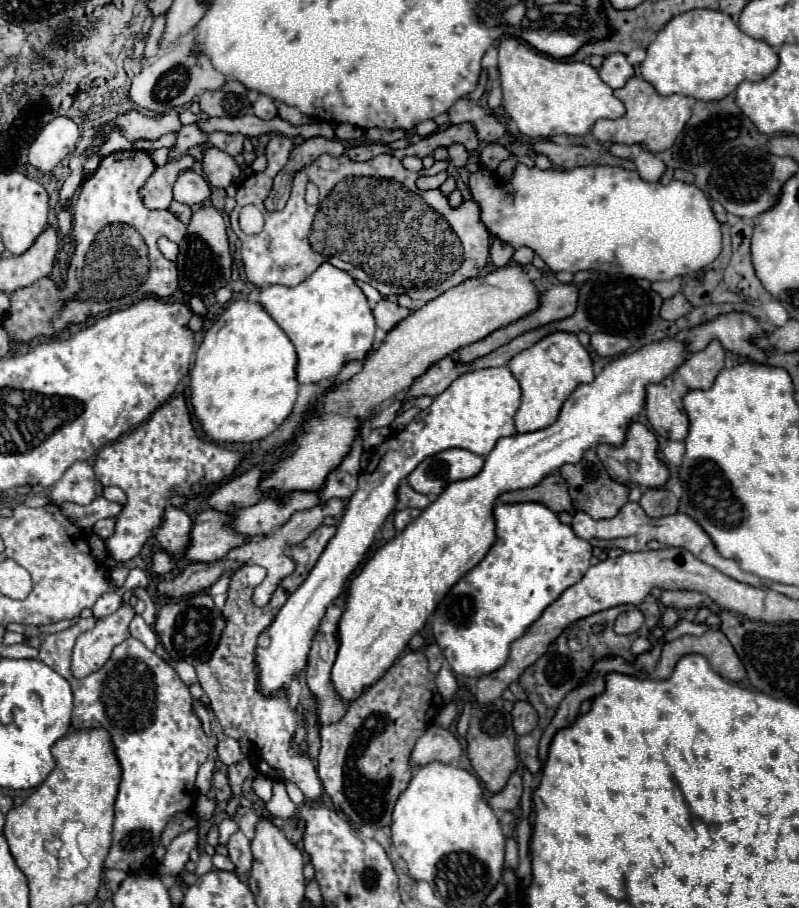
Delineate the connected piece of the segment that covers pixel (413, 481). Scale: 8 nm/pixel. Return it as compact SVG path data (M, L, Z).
M449 448L425 458L409 476L407 484L419 494L439 496L447 484L475 476L485 458L465 448Z

